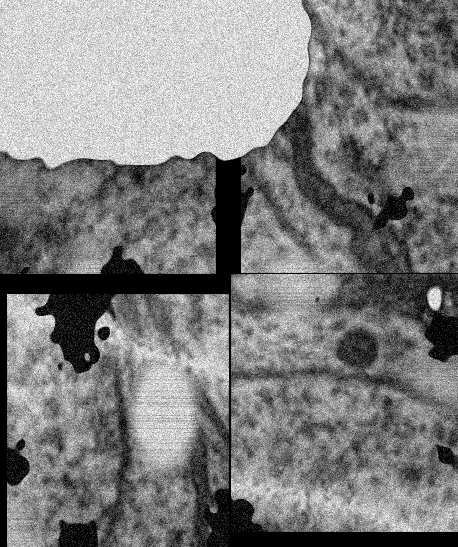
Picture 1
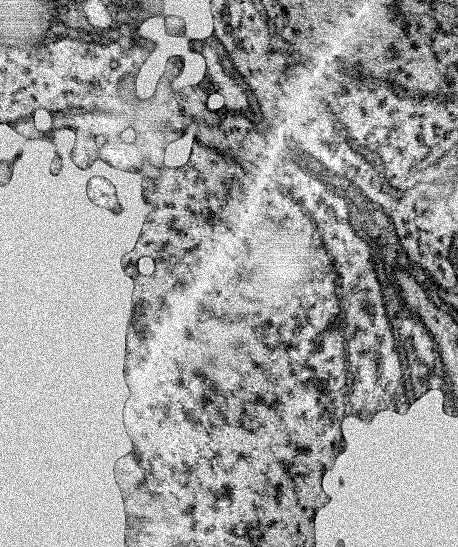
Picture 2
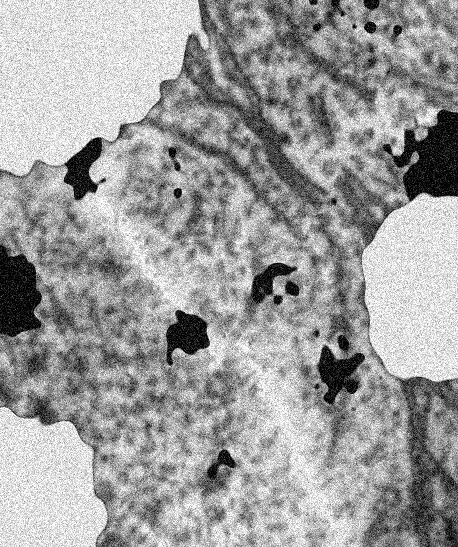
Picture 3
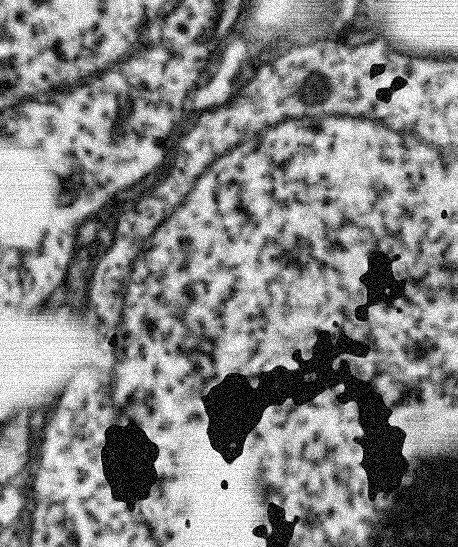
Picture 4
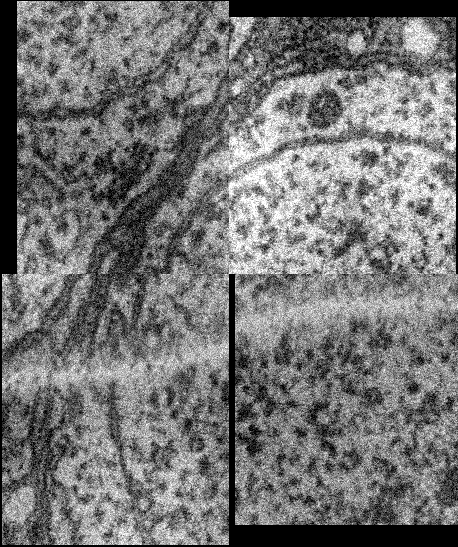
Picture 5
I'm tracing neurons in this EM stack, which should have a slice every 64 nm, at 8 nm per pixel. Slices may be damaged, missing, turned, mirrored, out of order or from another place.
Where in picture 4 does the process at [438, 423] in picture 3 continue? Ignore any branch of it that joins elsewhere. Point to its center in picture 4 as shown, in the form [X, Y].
[7, 455]

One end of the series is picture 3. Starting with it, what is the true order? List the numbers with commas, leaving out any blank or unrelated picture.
3, 4, 2, 1, 5

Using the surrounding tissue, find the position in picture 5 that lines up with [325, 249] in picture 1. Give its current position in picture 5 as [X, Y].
[163, 232]

